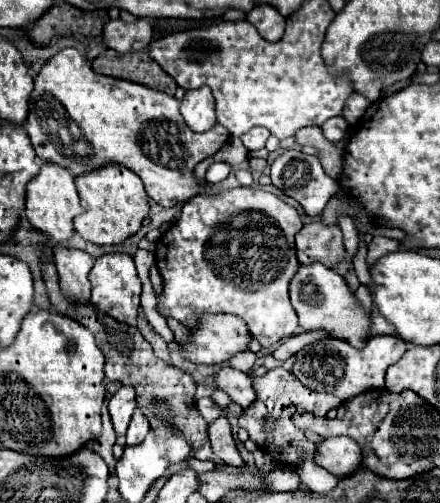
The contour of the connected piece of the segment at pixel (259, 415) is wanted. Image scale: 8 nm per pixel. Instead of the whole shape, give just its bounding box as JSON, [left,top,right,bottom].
[238,367,340,467]

